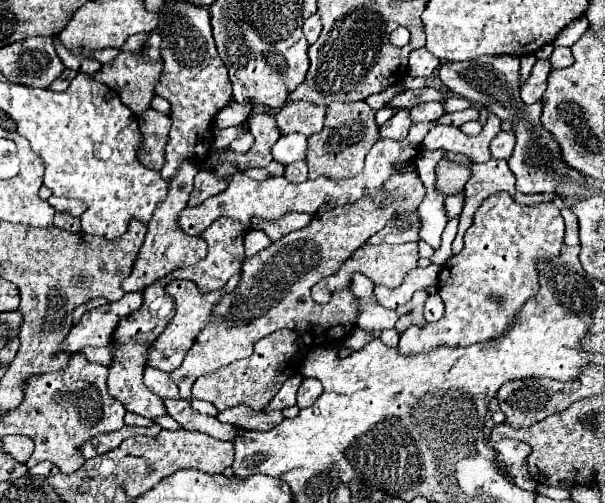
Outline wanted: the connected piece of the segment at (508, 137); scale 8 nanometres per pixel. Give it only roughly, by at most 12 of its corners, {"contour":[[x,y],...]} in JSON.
{"contour":[[500,130],[490,142],[492,158],[510,158],[514,132]]}

